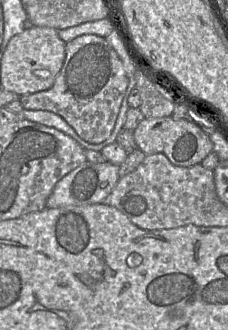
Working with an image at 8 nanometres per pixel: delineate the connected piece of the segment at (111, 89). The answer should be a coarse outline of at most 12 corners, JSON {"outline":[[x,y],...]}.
{"outline":[[105,37],[66,43],[51,88],[24,109],[61,116],[85,141],[112,133],[128,86]]}

